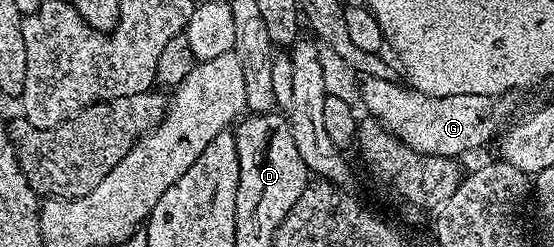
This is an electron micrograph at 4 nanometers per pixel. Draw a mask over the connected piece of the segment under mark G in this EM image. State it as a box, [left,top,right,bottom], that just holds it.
[360,77,514,158]

